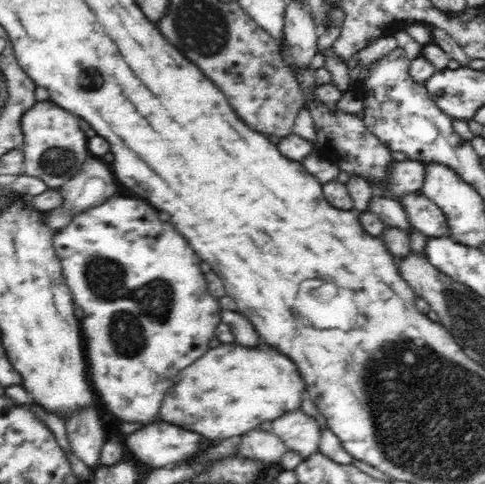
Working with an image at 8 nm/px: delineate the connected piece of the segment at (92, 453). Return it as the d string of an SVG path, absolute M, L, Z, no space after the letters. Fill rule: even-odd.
M97 406L83 407L69 413L64 420L70 450L88 467L100 462L101 448L108 432L97 412L101 412Z

